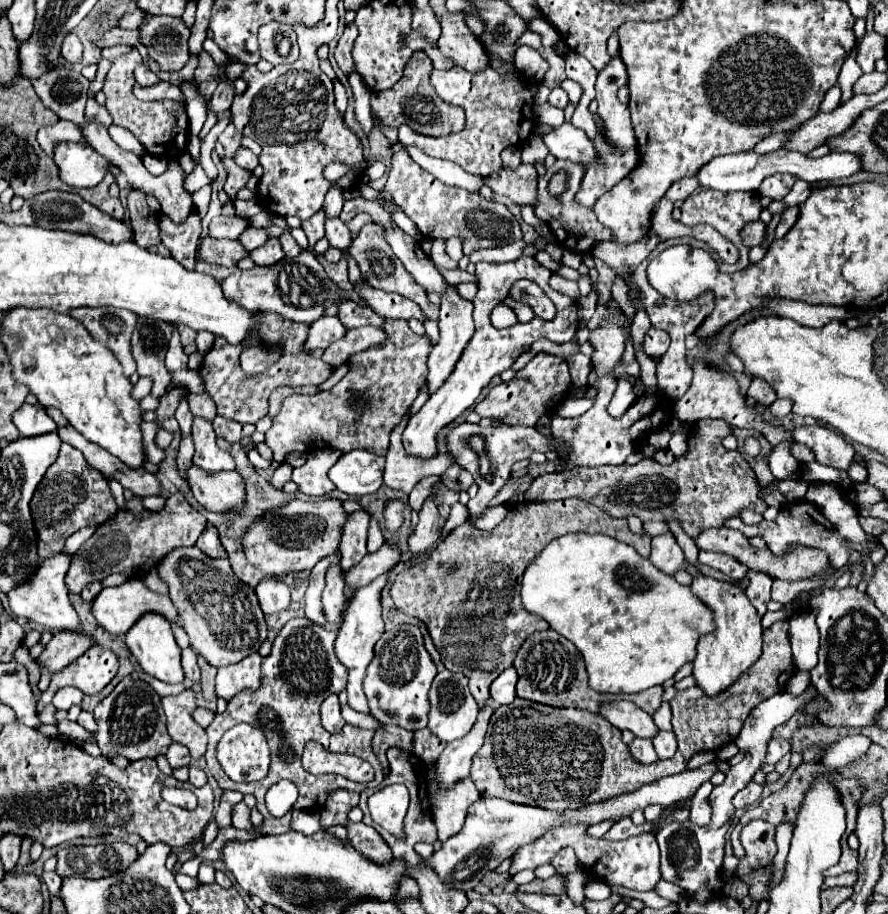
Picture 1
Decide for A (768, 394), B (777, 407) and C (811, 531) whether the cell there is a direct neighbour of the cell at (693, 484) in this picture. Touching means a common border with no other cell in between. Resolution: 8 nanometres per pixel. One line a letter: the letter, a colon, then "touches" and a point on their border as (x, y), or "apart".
A: apart
B: apart
C: touches (730, 518)

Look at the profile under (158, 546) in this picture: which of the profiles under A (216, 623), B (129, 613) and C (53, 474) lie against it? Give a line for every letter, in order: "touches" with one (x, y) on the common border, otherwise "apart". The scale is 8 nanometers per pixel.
A: touches (172, 550)
B: touches (135, 578)
C: touches (108, 518)

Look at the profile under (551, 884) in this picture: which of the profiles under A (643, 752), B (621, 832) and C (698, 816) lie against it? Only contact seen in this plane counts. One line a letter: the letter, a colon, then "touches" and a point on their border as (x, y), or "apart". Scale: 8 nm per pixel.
A: apart
B: apart
C: apart

